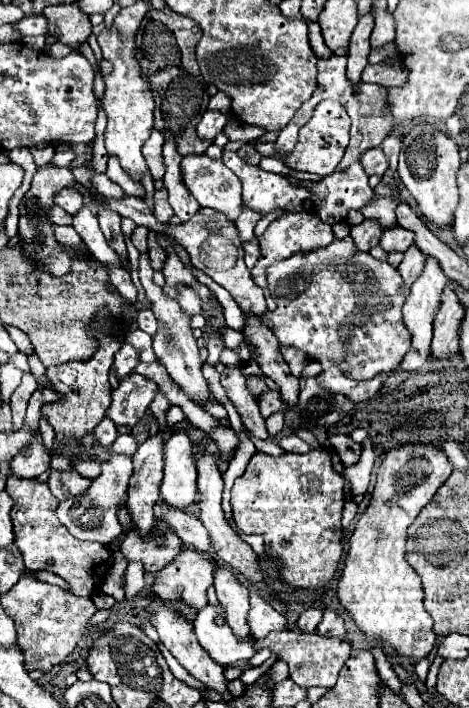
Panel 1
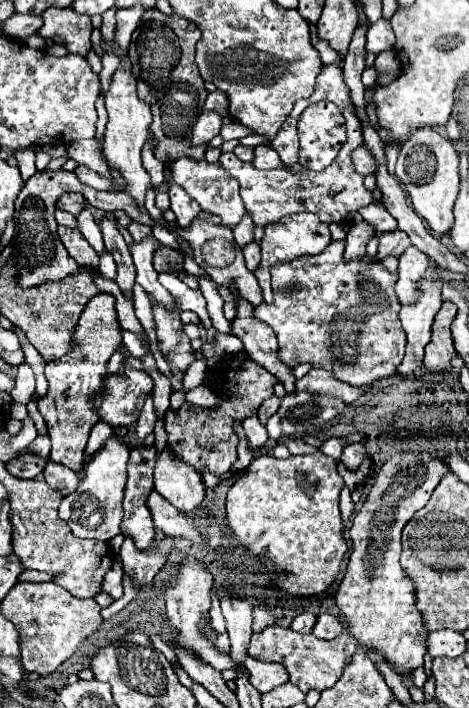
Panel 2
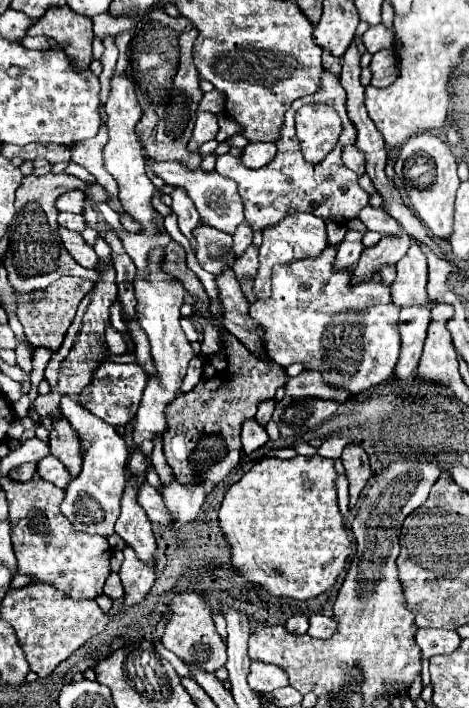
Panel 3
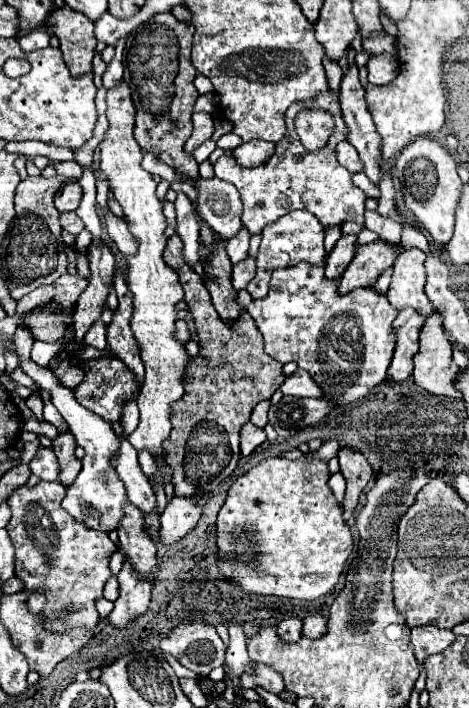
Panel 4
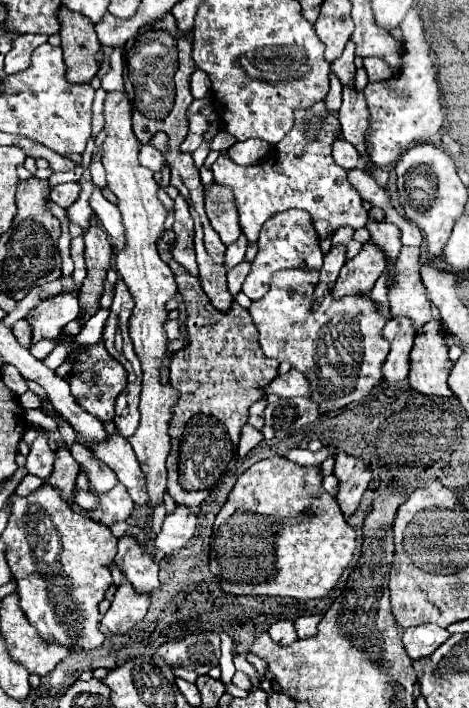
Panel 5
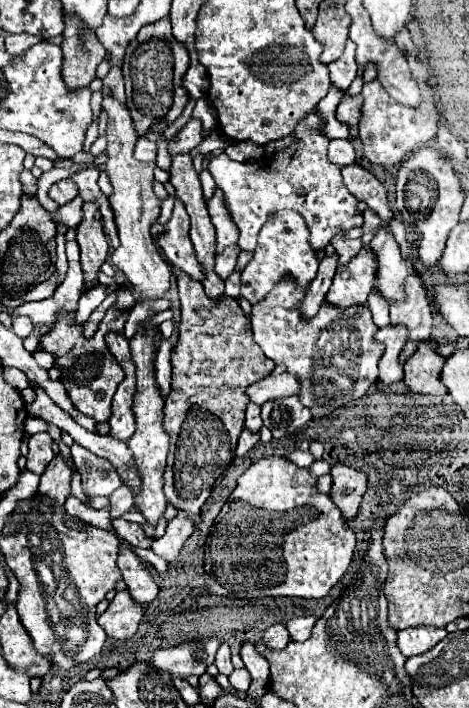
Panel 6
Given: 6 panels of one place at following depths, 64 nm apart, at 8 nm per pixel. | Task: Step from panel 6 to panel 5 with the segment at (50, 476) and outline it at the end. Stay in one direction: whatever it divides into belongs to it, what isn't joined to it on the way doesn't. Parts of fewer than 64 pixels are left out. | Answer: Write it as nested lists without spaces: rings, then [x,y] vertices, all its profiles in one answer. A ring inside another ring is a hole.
[[[60,442],[58,450],[56,450],[56,466],[54,466],[52,478],[48,478],[48,484],[60,486],[64,500],[68,500],[68,494],[72,494],[72,490],[74,490],[78,472],[80,472],[80,464],[72,458],[70,446],[66,442]]]

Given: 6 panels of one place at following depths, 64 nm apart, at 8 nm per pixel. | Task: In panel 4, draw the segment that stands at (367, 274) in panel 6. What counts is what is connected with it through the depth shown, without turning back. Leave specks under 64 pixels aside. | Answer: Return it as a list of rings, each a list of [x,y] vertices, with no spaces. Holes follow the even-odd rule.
[[[384,240],[360,246],[356,258],[340,278],[340,292],[344,294],[360,286],[372,286],[386,268],[394,266],[394,260],[402,252],[404,252],[402,244],[390,244]]]

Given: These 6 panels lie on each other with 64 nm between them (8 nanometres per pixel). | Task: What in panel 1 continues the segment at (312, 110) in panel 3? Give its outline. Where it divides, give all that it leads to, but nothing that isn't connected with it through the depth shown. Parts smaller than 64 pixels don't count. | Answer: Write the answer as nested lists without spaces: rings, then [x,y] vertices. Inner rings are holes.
[[[324,100],[314,110],[314,116],[310,118],[310,122],[300,130],[298,144],[294,146],[294,150],[290,154],[278,156],[278,158],[290,170],[296,170],[296,172],[316,172],[318,176],[328,176],[340,164],[340,160],[344,156],[344,150],[348,146],[348,140],[350,140],[350,116],[348,116],[346,108],[340,102]]]

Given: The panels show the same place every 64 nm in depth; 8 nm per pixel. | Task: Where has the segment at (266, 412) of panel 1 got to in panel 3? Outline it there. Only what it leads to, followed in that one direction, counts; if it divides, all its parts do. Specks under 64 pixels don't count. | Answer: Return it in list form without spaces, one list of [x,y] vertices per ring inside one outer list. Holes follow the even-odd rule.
[[[268,400],[268,402],[262,402],[260,406],[258,406],[258,412],[256,412],[256,420],[258,420],[258,424],[262,424],[262,426],[266,426],[266,422],[272,418],[272,412],[274,412],[274,406],[276,406],[276,402],[274,400]]]

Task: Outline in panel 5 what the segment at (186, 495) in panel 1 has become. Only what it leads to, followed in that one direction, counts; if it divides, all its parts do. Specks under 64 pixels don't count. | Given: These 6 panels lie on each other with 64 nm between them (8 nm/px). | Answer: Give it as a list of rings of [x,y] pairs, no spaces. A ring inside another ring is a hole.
[[[176,504],[176,510],[172,514],[166,514],[162,530],[154,538],[154,546],[166,556],[180,550],[192,538],[196,530],[196,520],[198,520],[196,512],[192,512],[188,506]]]

